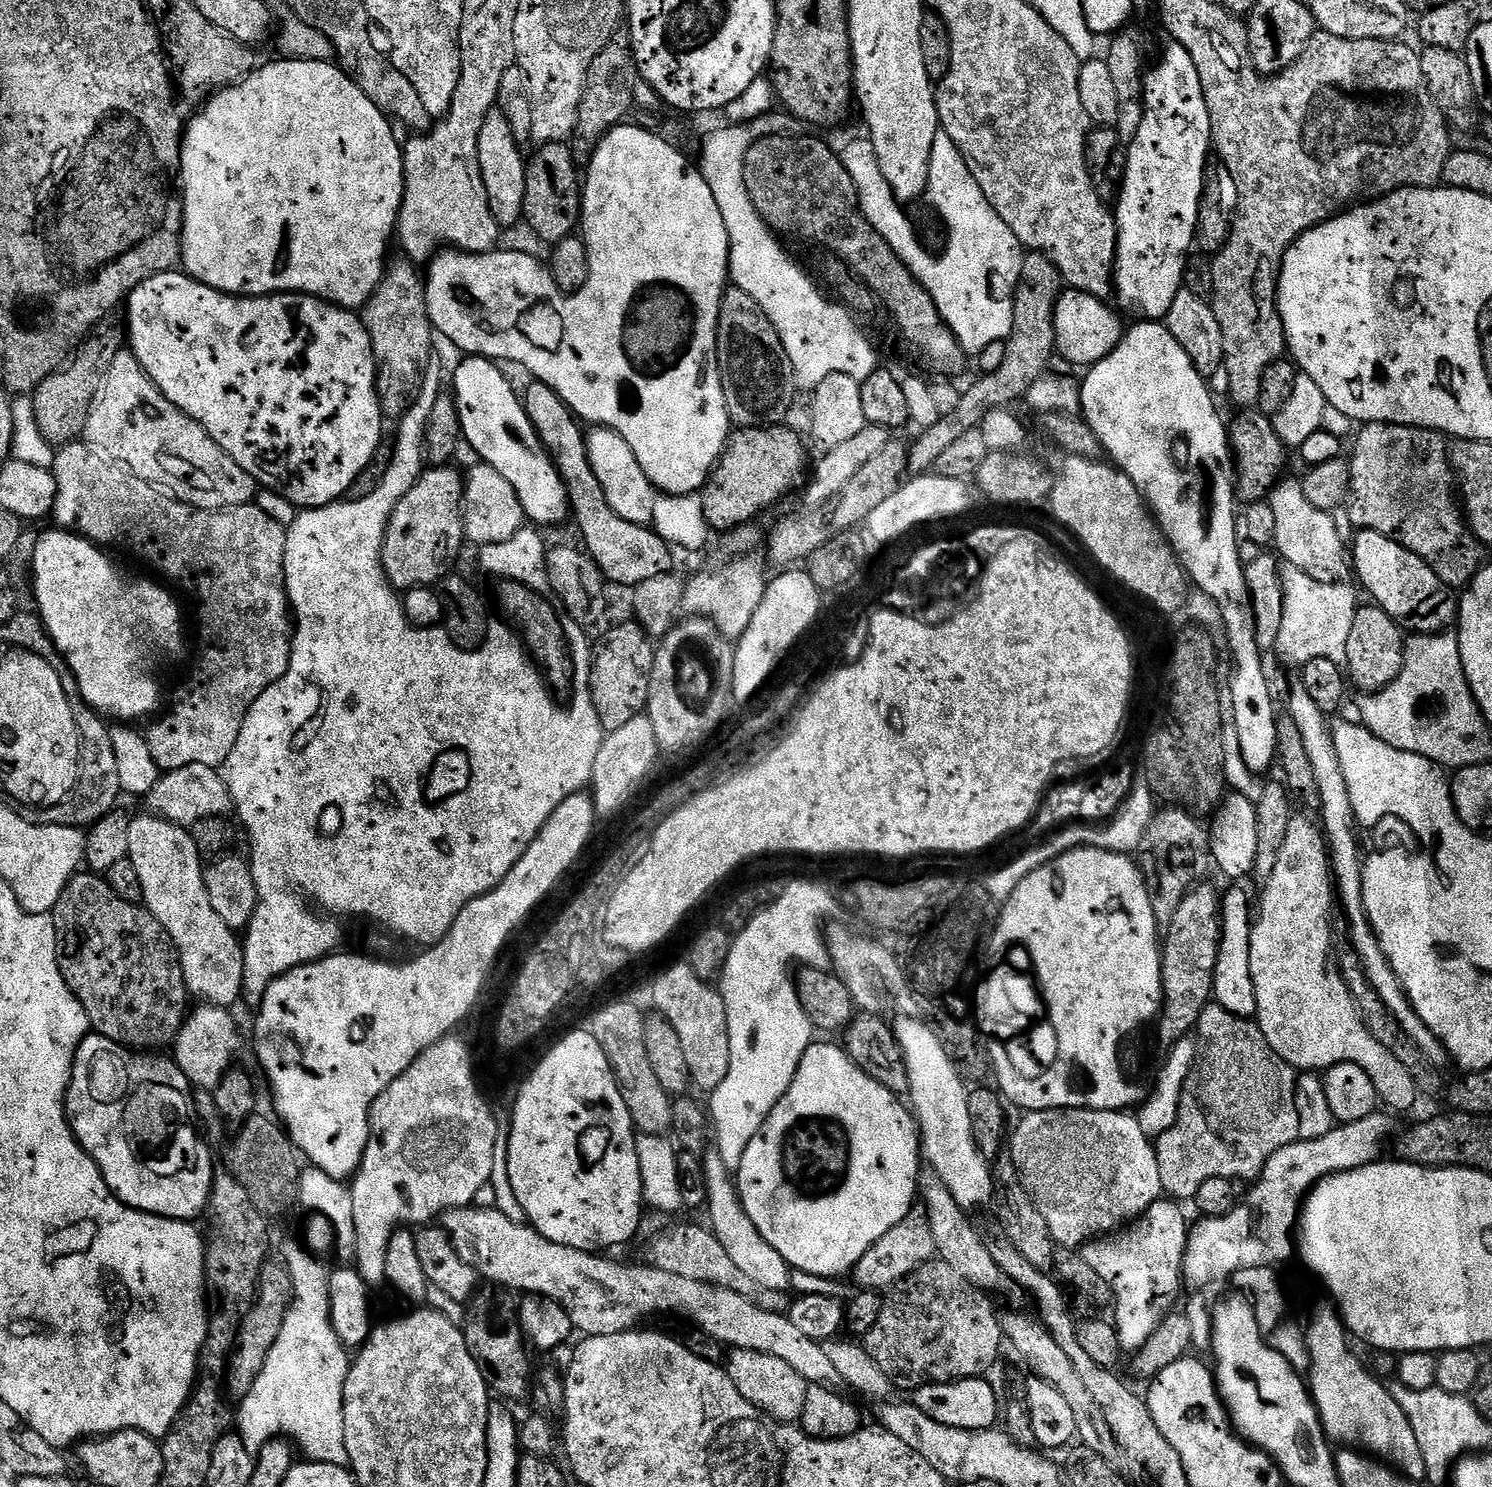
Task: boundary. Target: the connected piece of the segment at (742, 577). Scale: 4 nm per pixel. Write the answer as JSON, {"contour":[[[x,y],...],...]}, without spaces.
{"contour":[[[740,556],[729,564],[720,564],[717,568],[708,568],[705,572],[698,573],[692,581],[689,579],[684,585],[681,613],[688,618],[697,616],[708,620],[723,636],[733,642],[739,641],[764,597],[765,561],[761,560],[756,556]]]}

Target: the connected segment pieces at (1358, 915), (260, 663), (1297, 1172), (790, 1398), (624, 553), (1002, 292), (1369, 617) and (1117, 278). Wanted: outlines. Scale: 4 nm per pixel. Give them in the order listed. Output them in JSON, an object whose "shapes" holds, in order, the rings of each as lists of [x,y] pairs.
{"shapes":[[[[1293,687],[1294,690],[1288,696],[1287,715],[1291,716],[1294,726],[1298,726],[1298,734],[1302,734],[1302,742],[1306,742],[1306,755],[1310,757],[1310,766],[1314,766],[1314,782],[1318,782],[1318,794],[1320,795],[1320,815],[1319,823],[1322,825],[1323,837],[1327,845],[1328,859],[1331,863],[1331,879],[1334,881],[1334,892],[1338,897],[1338,904],[1344,907],[1344,912],[1348,915],[1348,936],[1350,946],[1358,954],[1360,964],[1364,967],[1366,978],[1370,986],[1386,1002],[1393,1018],[1400,1023],[1402,1030],[1414,1038],[1418,1050],[1430,1058],[1430,1062],[1437,1066],[1444,1066],[1449,1063],[1450,1057],[1444,1051],[1439,1040],[1428,1031],[1418,1018],[1418,1014],[1408,1003],[1396,975],[1392,973],[1392,968],[1388,964],[1388,959],[1384,956],[1384,951],[1380,945],[1380,940],[1376,937],[1376,932],[1372,929],[1372,923],[1368,921],[1368,915],[1364,909],[1364,900],[1360,897],[1360,873],[1362,871],[1362,851],[1360,844],[1356,841],[1358,825],[1356,816],[1352,813],[1351,806],[1348,805],[1348,792],[1344,789],[1344,780],[1340,776],[1340,766],[1336,762],[1336,754],[1332,751],[1332,741],[1330,739],[1330,728],[1324,720],[1326,713],[1318,710],[1310,694],[1302,687]]],[[[87,442],[63,445],[57,451],[50,471],[56,475],[58,482],[58,494],[51,514],[57,529],[75,532],[108,550],[129,548],[154,571],[161,572],[165,581],[181,584],[192,595],[196,616],[200,619],[200,657],[188,681],[181,686],[176,705],[168,713],[165,711],[159,718],[153,719],[147,725],[146,735],[152,763],[157,769],[173,772],[191,764],[219,769],[226,758],[230,758],[234,742],[238,742],[238,734],[250,706],[254,706],[254,702],[258,702],[260,695],[274,686],[274,682],[281,680],[290,666],[294,613],[284,585],[286,528],[264,513],[256,502],[231,510],[193,508],[149,480],[134,475],[119,460],[112,459],[108,453],[93,448]]],[[[1377,1110],[1371,1112],[1366,1118],[1362,1118],[1358,1122],[1350,1122],[1349,1124],[1337,1124],[1336,1127],[1330,1130],[1330,1134],[1326,1134],[1326,1138],[1314,1138],[1313,1140],[1295,1140],[1290,1146],[1282,1146],[1280,1150],[1274,1150],[1274,1154],[1270,1154],[1270,1158],[1266,1162],[1264,1171],[1260,1173],[1260,1179],[1255,1181],[1251,1185],[1252,1188],[1248,1193],[1243,1193],[1242,1199],[1237,1203],[1235,1208],[1232,1208],[1225,1216],[1210,1216],[1207,1218],[1197,1219],[1197,1224],[1193,1223],[1191,1225],[1190,1231],[1188,1233],[1188,1245],[1184,1251],[1184,1271],[1182,1273],[1182,1280],[1185,1285],[1188,1284],[1192,1288],[1204,1288],[1208,1283],[1216,1284],[1219,1280],[1227,1281],[1234,1273],[1240,1272],[1242,1270],[1250,1270],[1251,1268],[1276,1268],[1287,1262],[1291,1256],[1294,1256],[1294,1233],[1298,1228],[1298,1221],[1302,1211],[1302,1205],[1308,1195],[1311,1192],[1313,1186],[1323,1180],[1325,1176],[1331,1176],[1334,1172],[1349,1172],[1355,1168],[1361,1168],[1367,1164],[1377,1163],[1381,1159],[1380,1156],[1384,1152],[1384,1143],[1391,1141],[1394,1136],[1394,1131],[1392,1132],[1392,1120],[1391,1115],[1383,1116],[1383,1111]]],[[[733,1348],[726,1356],[726,1371],[734,1382],[738,1394],[742,1394],[746,1402],[753,1404],[765,1416],[770,1416],[777,1422],[799,1421],[802,1410],[806,1406],[806,1390],[809,1383],[788,1363],[754,1350]]],[[[539,382],[529,385],[522,392],[524,409],[536,427],[545,450],[560,471],[560,477],[568,491],[571,519],[574,524],[576,520],[576,528],[584,539],[583,547],[600,567],[605,581],[635,586],[646,582],[646,578],[658,578],[658,574],[672,572],[674,552],[670,545],[651,527],[626,522],[626,518],[618,518],[618,514],[610,510],[610,502],[606,502],[606,494],[602,494],[602,486],[598,486],[598,478],[588,461],[586,432],[585,429],[580,429],[580,424],[576,421],[577,413],[568,408],[566,402],[562,402],[562,398],[550,390],[550,386]]],[[[940,131],[934,138],[934,146],[930,154],[929,178],[926,191],[926,200],[932,203],[932,208],[944,219],[948,227],[948,245],[944,248],[941,256],[932,257],[926,249],[920,245],[920,236],[912,225],[912,220],[903,212],[902,204],[893,199],[890,186],[879,172],[878,162],[875,160],[872,143],[867,138],[852,140],[842,151],[842,159],[850,178],[854,178],[854,186],[860,195],[860,210],[874,226],[874,230],[882,236],[894,250],[894,254],[900,256],[901,262],[908,268],[919,284],[923,284],[925,290],[934,298],[938,314],[944,319],[949,330],[958,338],[958,342],[969,354],[978,354],[986,350],[999,340],[1007,341],[1012,333],[1014,322],[1014,306],[1012,301],[1016,298],[1016,287],[1022,274],[1022,262],[1026,255],[1026,249],[1019,238],[998,218],[994,206],[986,202],[986,194],[982,194],[982,186],[970,174],[958,146],[950,142],[950,138],[944,131]]],[[[1375,606],[1357,607],[1356,611],[1351,613],[1352,625],[1348,627],[1348,637],[1346,638],[1346,676],[1356,688],[1361,688],[1361,693],[1371,694],[1382,691],[1386,686],[1390,686],[1402,674],[1404,665],[1404,649],[1406,647],[1406,636],[1399,624],[1386,614],[1386,610]]],[[[1168,42],[1168,45],[1160,52],[1156,65],[1149,67],[1144,74],[1144,113],[1142,114],[1142,126],[1138,126],[1138,134],[1127,145],[1126,155],[1128,164],[1124,168],[1124,182],[1120,185],[1118,199],[1114,204],[1116,218],[1116,266],[1114,269],[1114,300],[1117,300],[1128,312],[1133,312],[1136,318],[1144,322],[1160,322],[1165,319],[1174,306],[1174,298],[1184,288],[1184,267],[1188,257],[1194,248],[1196,238],[1196,223],[1198,222],[1198,210],[1200,199],[1204,189],[1204,170],[1210,163],[1210,149],[1212,148],[1212,127],[1210,126],[1210,110],[1206,110],[1206,98],[1202,94],[1202,82],[1198,78],[1198,72],[1194,70],[1194,62],[1186,50],[1180,44]]]]}

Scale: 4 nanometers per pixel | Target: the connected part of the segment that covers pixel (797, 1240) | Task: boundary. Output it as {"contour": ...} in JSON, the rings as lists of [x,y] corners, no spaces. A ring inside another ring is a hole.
{"contour":[[[813,1042],[802,1054],[802,1062],[794,1074],[794,1082],[790,1082],[790,1090],[770,1110],[766,1122],[762,1122],[762,1130],[750,1138],[750,1146],[746,1146],[746,1154],[742,1154],[742,1166],[735,1169],[734,1181],[740,1193],[742,1206],[745,1208],[749,1220],[757,1227],[758,1234],[769,1243],[774,1250],[782,1256],[792,1270],[804,1271],[808,1275],[818,1275],[822,1277],[840,1278],[844,1272],[851,1273],[855,1268],[858,1258],[882,1238],[906,1214],[918,1200],[918,1181],[922,1175],[922,1145],[920,1142],[920,1130],[916,1123],[916,1117],[906,1107],[905,1101],[899,1096],[895,1096],[886,1086],[874,1082],[858,1067],[855,1062],[848,1057],[843,1047],[832,1044],[820,1044]]]}

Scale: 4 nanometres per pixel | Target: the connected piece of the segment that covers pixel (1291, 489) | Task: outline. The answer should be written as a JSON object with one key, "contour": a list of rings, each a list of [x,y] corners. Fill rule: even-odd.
{"contour":[[[1289,478],[1281,479],[1280,483],[1276,485],[1275,488],[1272,489],[1272,492],[1268,495],[1266,503],[1270,506],[1270,510],[1274,510],[1274,538],[1272,539],[1272,544],[1274,548],[1277,548],[1280,551],[1279,559],[1286,564],[1293,564],[1295,568],[1298,570],[1302,570],[1306,574],[1310,574],[1310,578],[1314,578],[1318,582],[1322,582],[1323,584],[1343,584],[1350,576],[1350,552],[1346,547],[1346,540],[1344,544],[1344,536],[1340,533],[1340,528],[1336,525],[1336,516],[1330,512],[1323,512],[1322,510],[1318,510],[1318,506],[1310,506],[1310,502],[1306,499],[1306,494],[1304,493],[1303,485],[1299,479],[1296,480],[1288,480]]]}

